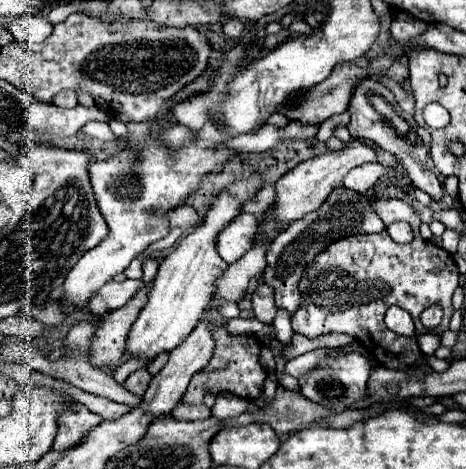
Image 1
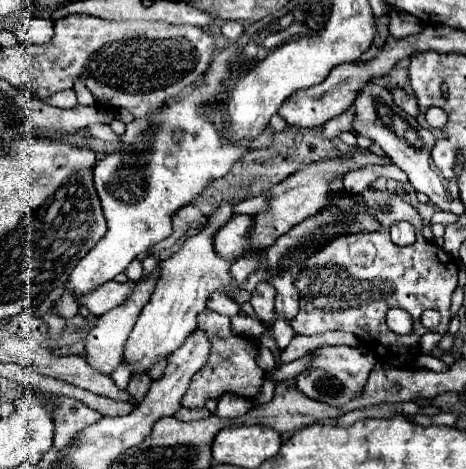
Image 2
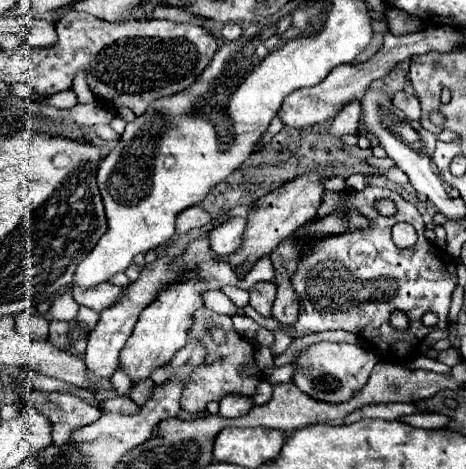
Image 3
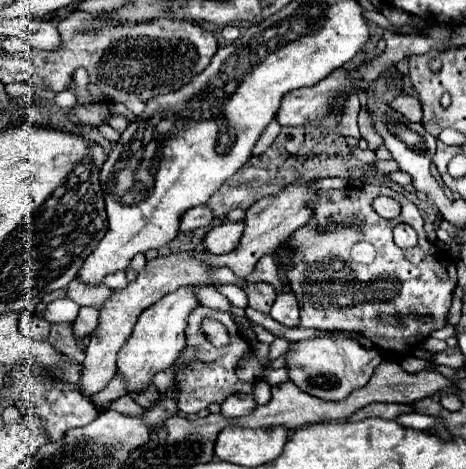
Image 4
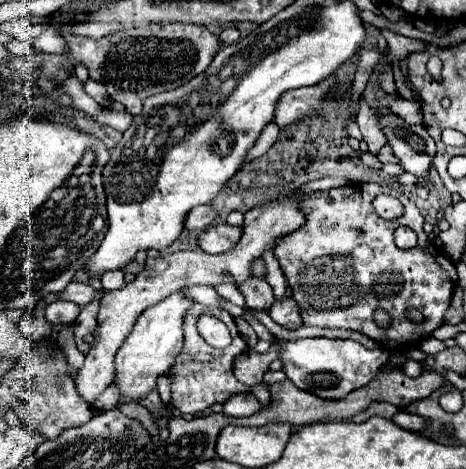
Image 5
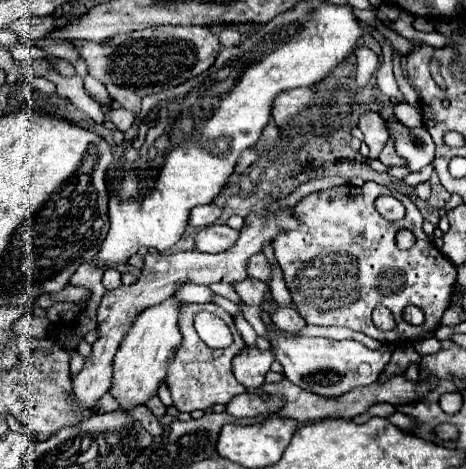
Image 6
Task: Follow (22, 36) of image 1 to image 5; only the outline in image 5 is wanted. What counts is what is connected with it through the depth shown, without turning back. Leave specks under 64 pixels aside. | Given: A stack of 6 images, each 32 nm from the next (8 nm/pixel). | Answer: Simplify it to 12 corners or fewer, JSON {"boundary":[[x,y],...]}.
{"boundary":[[56,22],[46,24],[32,40],[40,52],[62,52],[64,38]]}

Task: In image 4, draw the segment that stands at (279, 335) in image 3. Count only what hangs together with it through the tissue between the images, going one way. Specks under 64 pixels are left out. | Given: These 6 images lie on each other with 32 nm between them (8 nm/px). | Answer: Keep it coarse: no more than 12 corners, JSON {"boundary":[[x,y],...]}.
{"boundary":[[276,336],[270,344],[270,360],[282,356],[290,346],[290,340]]}

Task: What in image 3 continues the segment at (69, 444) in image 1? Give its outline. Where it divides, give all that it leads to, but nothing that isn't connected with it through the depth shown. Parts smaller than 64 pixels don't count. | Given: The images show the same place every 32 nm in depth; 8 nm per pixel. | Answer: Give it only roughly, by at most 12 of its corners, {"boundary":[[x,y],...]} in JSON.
{"boundary":[[20,382],[20,400],[44,410],[52,440],[64,446],[76,428],[102,416],[76,396]]}

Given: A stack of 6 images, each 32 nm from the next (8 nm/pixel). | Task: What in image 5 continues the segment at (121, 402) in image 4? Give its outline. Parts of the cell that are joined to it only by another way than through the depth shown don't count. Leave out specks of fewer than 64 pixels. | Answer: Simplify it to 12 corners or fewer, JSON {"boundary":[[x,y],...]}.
{"boundary":[[120,404],[124,416],[140,420],[150,434],[158,434],[150,412],[140,404]]}

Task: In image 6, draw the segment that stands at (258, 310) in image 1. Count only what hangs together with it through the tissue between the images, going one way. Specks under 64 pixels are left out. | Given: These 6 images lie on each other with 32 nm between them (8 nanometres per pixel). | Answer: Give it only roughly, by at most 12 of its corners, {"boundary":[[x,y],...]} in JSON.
{"boundary":[[256,278],[234,284],[244,304],[272,302],[270,286]]}

